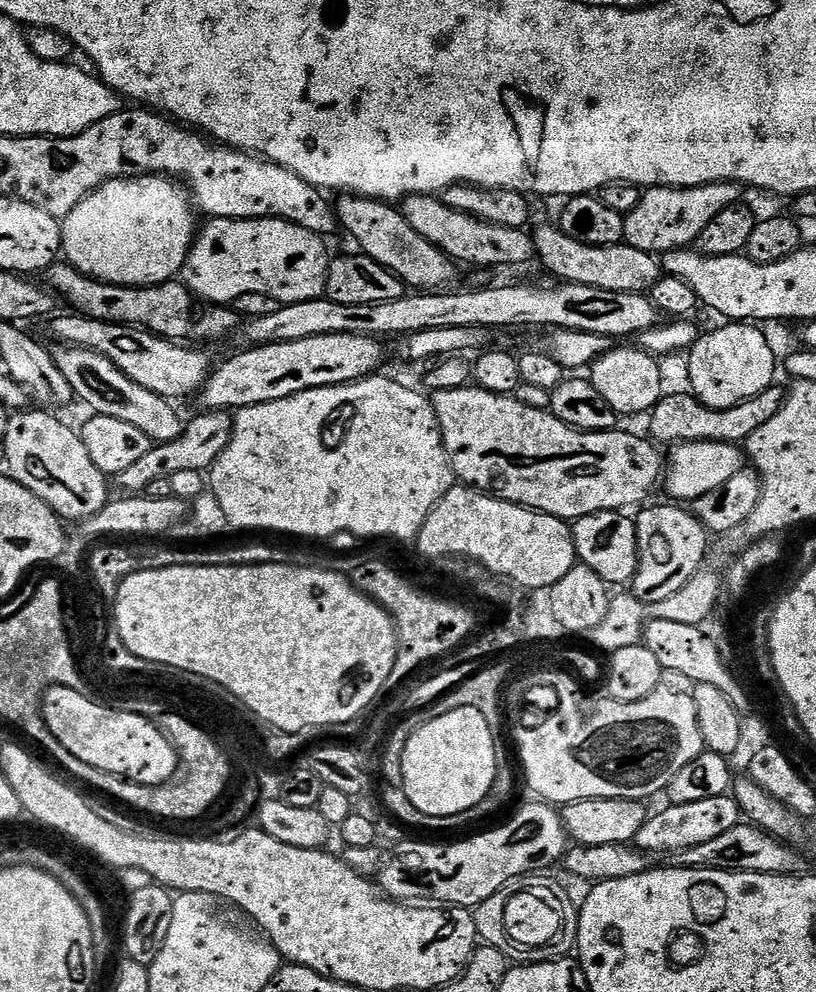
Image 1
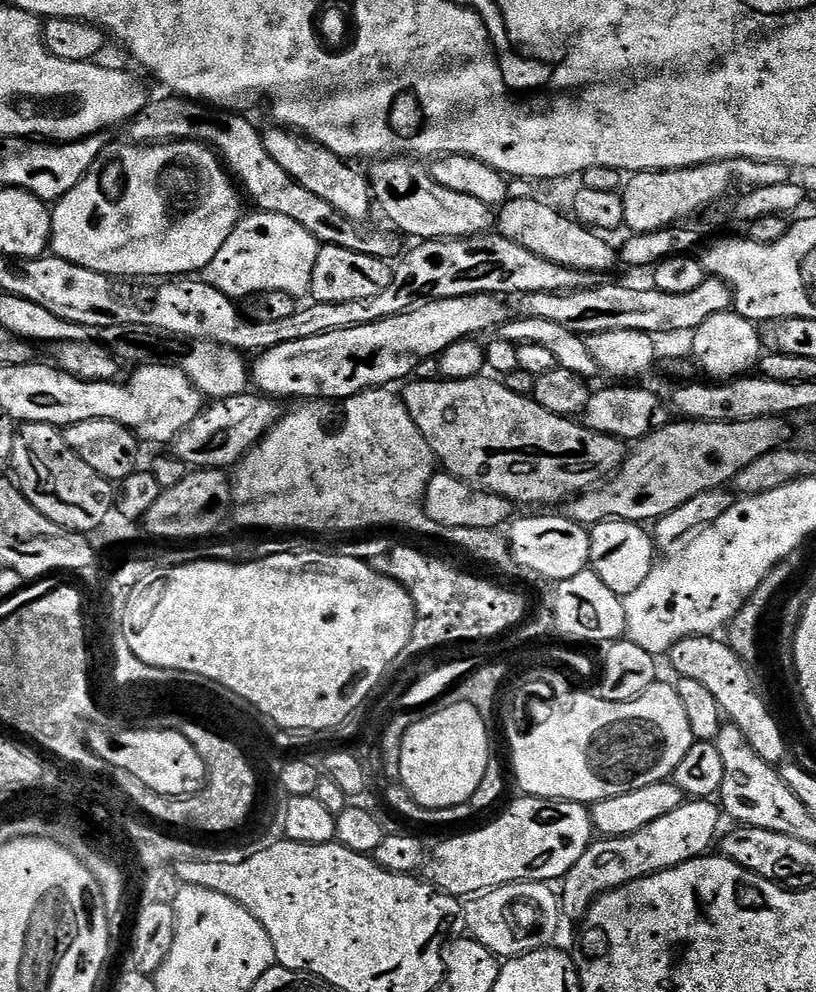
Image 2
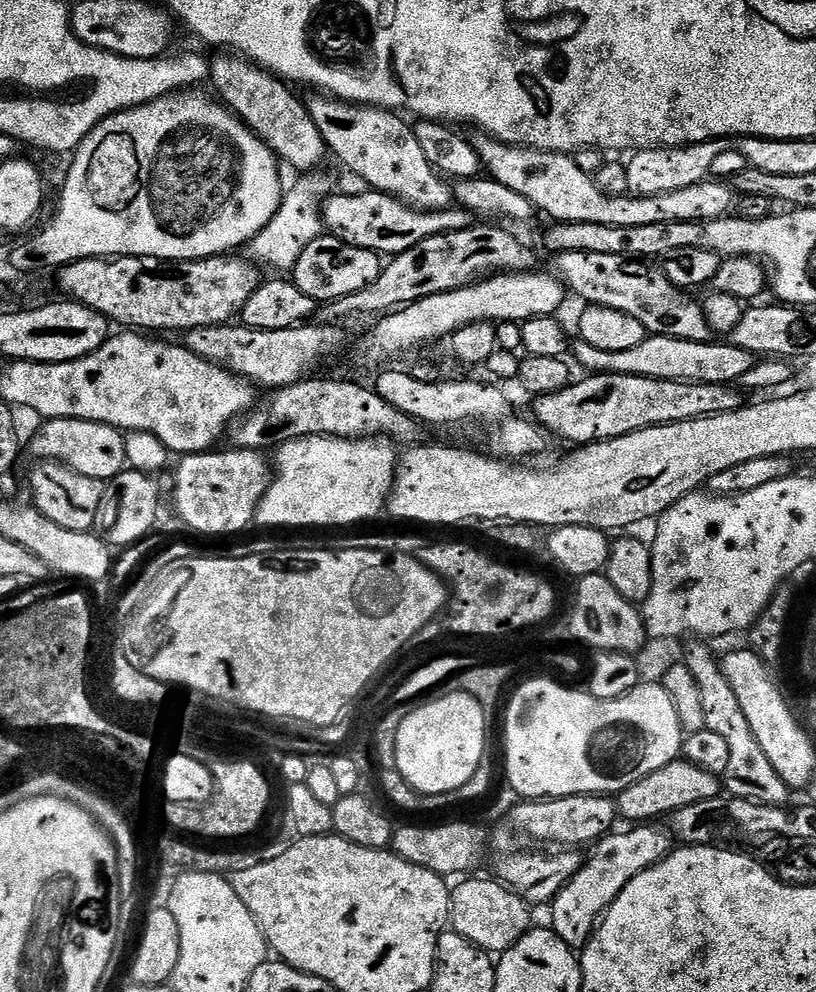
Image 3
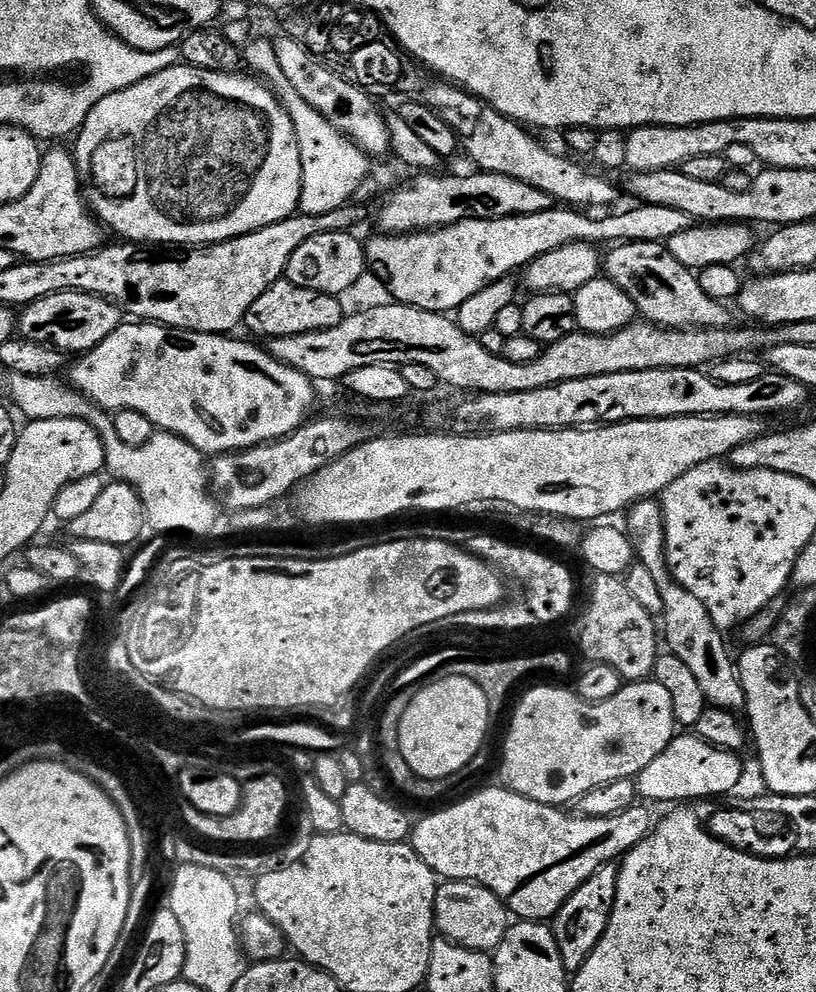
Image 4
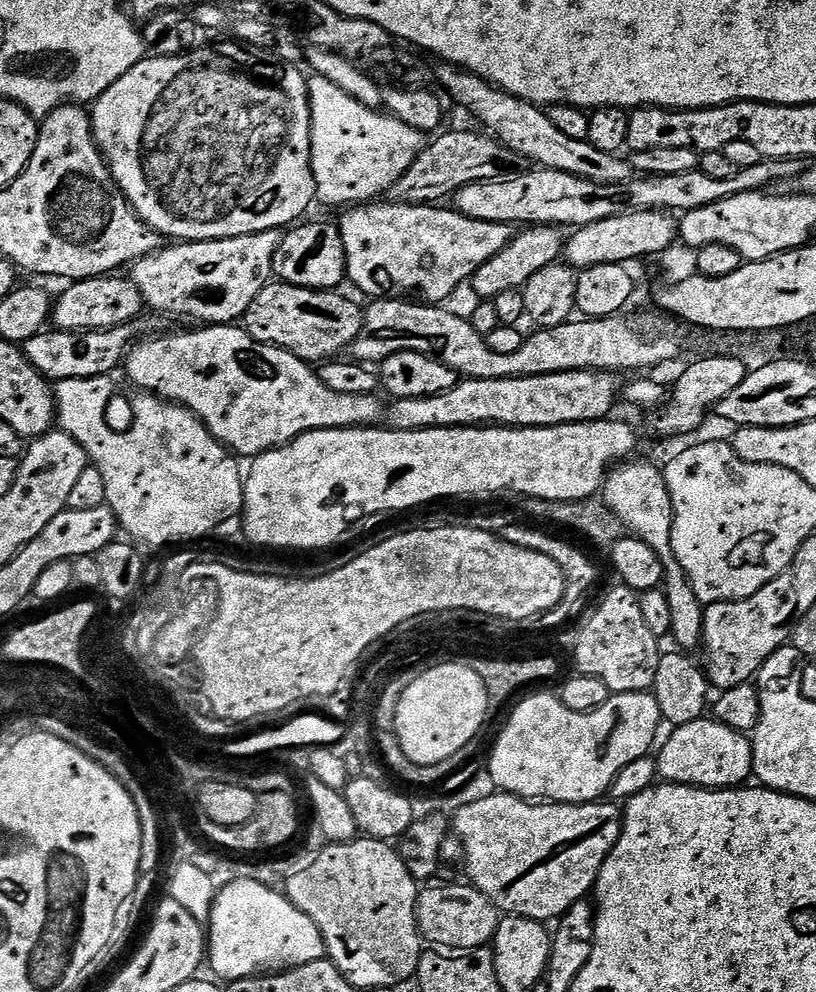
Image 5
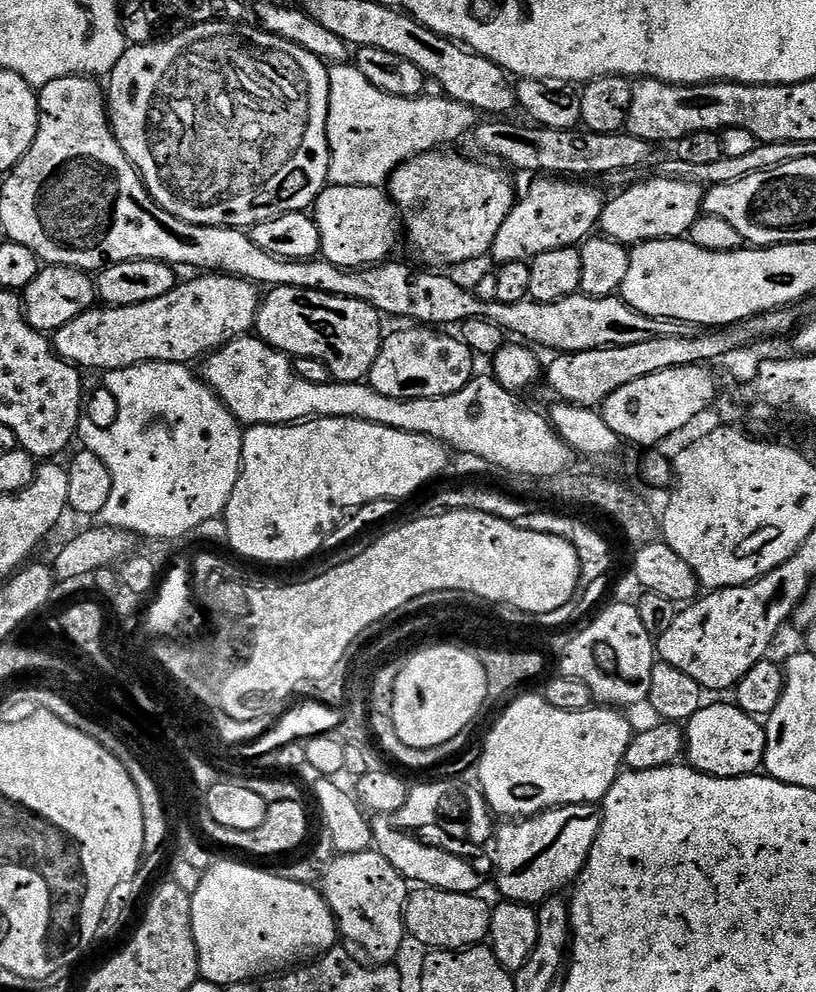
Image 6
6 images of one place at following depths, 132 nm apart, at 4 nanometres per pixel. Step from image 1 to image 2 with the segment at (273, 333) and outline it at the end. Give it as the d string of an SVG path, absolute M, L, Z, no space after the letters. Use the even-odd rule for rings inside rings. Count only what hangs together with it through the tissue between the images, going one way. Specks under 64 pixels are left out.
M708 276L702 286L688 291L686 294L666 294L657 288L623 288L620 284L607 284L601 282L595 288L579 288L577 292L535 292L529 296L519 297L518 310L520 316L533 316L534 318L547 318L549 322L558 322L558 326L566 326L566 330L578 332L581 336L593 336L606 330L638 330L639 332L656 332L670 330L696 330L706 322L706 318L714 314L733 311L732 291L726 282L716 276Z

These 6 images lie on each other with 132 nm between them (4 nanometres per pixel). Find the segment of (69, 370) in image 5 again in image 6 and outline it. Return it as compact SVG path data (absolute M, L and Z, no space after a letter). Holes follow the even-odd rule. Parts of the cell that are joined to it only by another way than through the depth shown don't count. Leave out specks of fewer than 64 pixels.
M197 276L197 280L177 283L170 294L150 302L118 308L93 306L51 333L52 346L66 363L107 374L150 360L191 365L192 360L199 361L231 340L249 335L256 326L261 289L238 276Z

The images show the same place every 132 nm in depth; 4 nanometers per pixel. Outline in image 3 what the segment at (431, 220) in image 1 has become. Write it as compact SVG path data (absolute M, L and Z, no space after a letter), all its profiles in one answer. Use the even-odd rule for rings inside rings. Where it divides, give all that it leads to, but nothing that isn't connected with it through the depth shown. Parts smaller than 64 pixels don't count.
M324 94L313 97L307 101L308 113L314 118L314 126L318 126L318 134L322 134L325 149L331 155L333 152L358 179L365 180L369 189L384 192L424 212L453 207L451 187L426 162L426 154L422 154L422 146L418 146L413 125L407 119L392 110L349 104Z

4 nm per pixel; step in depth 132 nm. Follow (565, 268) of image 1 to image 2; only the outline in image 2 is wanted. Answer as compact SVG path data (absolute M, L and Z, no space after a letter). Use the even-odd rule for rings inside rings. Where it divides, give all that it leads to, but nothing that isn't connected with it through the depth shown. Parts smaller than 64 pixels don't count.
M520 196L509 198L499 205L494 216L494 228L499 235L510 238L510 242L518 242L518 246L526 246L530 254L538 254L538 258L550 258L550 262L558 262L558 266L573 268L579 272L598 272L607 274L618 264L618 252L607 244L601 233L585 228L571 215L559 212L540 200L527 200Z

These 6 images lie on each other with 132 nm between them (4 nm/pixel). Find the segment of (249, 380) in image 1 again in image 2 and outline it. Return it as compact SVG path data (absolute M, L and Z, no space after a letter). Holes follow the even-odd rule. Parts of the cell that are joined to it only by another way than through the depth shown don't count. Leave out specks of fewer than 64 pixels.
M499 296L429 300L419 308L399 312L373 324L286 342L259 353L251 361L250 380L265 396L296 400L292 402L347 402L351 396L370 388L392 386L395 380L407 381L415 373L418 362L431 356L439 357L454 342L479 337L479 332L491 333L510 318L503 303L505 301Z

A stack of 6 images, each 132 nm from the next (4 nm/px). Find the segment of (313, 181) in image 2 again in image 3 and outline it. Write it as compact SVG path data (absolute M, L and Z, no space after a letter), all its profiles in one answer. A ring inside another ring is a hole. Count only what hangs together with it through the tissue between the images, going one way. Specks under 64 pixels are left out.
M220 54L217 60L211 61L210 84L216 87L215 95L276 155L277 161L297 168L300 174L315 173L326 157L326 149L318 126L314 126L314 118L310 118L307 103L300 101L280 77L251 62L240 58L231 60L228 56L231 55Z

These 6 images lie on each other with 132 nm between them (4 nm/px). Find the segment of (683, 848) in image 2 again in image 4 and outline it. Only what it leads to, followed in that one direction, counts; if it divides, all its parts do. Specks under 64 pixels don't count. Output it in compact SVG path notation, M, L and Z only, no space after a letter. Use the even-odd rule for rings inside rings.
M615 863L602 866L558 910L550 927L558 942L558 950L562 954L562 962L569 974L575 974L584 965L586 958L598 946L602 934L606 934L606 926L610 922L610 914L614 910L614 898L618 894L618 868Z

